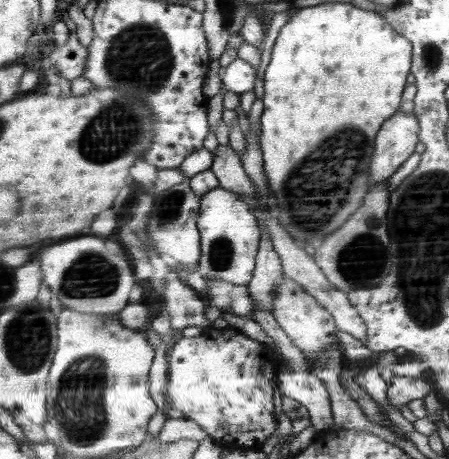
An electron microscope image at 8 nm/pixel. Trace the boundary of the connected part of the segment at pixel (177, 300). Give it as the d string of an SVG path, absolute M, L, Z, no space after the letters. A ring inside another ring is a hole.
M172 273L172 277L165 280L166 285L161 295L166 299L167 307L173 317L173 329L182 331L190 326L206 328L211 325L204 315L207 300L185 281L178 280L176 273ZM172 277L176 277L176 279L172 279Z

